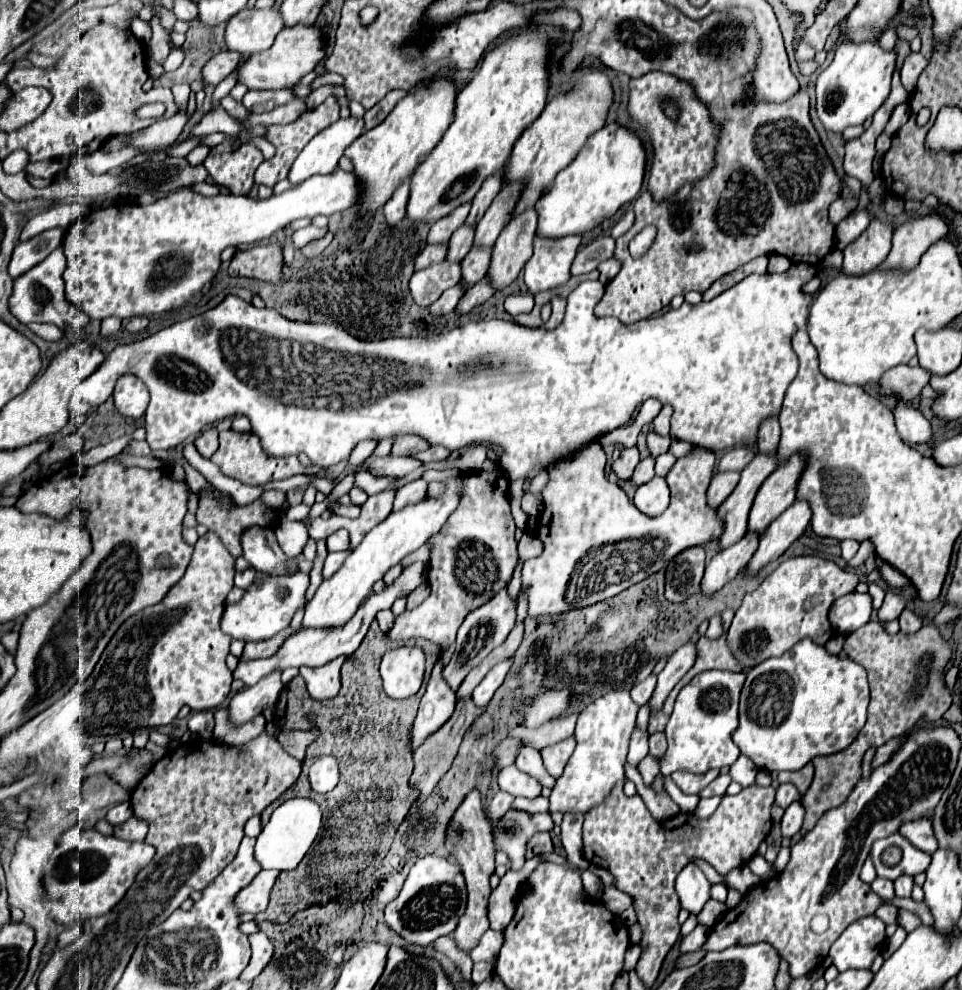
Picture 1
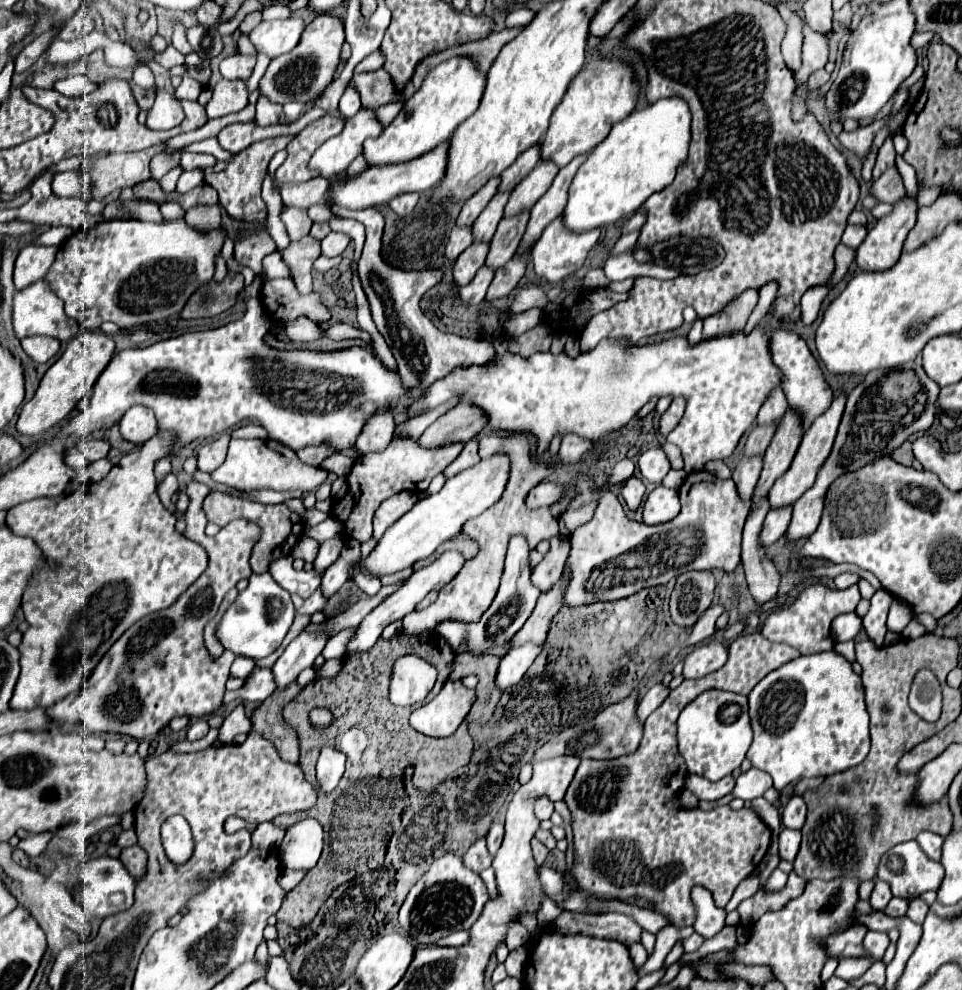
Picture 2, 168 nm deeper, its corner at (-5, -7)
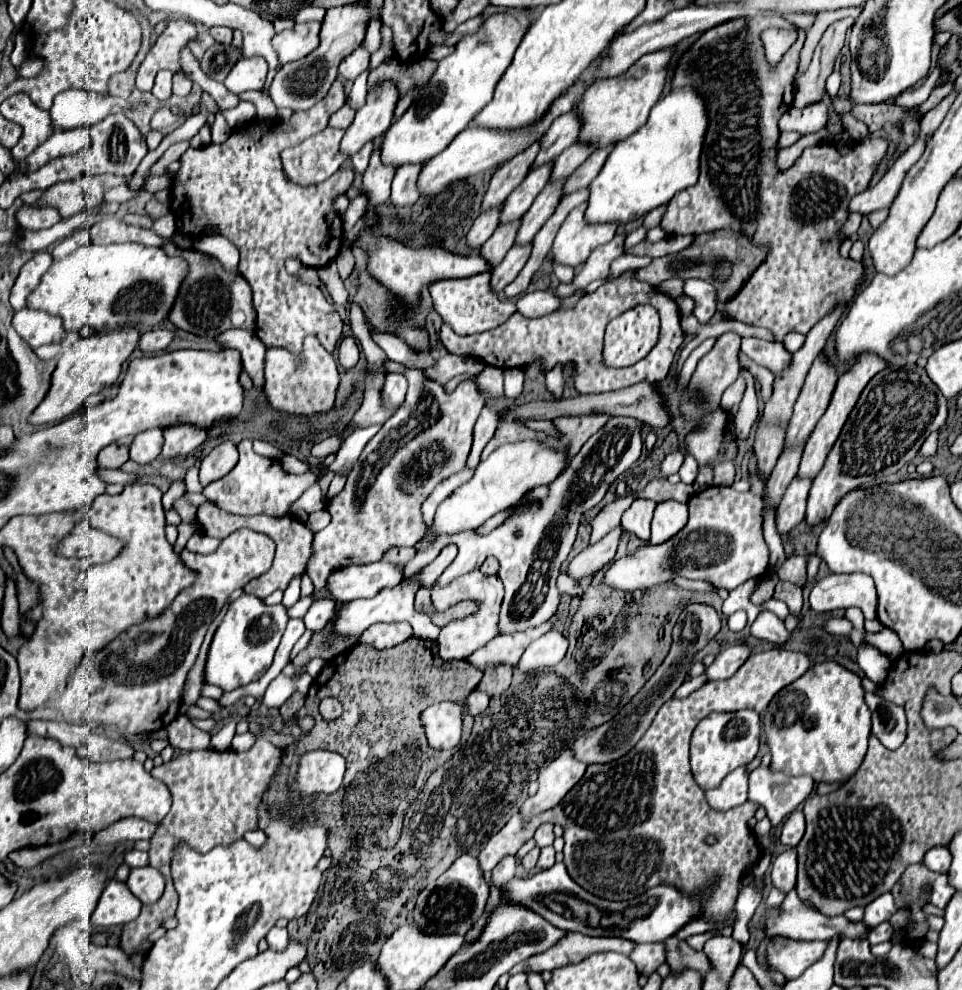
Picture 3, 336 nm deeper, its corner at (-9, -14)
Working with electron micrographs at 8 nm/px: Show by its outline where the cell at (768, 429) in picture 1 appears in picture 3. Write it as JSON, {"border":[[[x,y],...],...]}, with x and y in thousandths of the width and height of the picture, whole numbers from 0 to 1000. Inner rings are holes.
{"border":[[[767,358],[767,360],[769,360],[769,372],[771,372],[771,374],[778,374],[778,376],[784,380],[784,384],[790,388],[790,398],[792,398],[792,402],[798,404],[800,398],[802,398],[805,378],[802,378],[798,372],[792,372],[790,368],[780,366],[778,360],[771,360],[771,358]]]}

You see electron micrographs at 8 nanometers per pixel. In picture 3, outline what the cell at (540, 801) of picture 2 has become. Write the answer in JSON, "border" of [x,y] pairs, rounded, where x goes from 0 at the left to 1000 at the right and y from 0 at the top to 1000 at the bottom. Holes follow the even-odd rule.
{"border":[[[565,832],[557,838],[555,842],[555,848],[557,848],[557,855],[559,857],[565,857],[565,855],[572,855],[576,851],[576,840],[574,840],[574,832]]]}

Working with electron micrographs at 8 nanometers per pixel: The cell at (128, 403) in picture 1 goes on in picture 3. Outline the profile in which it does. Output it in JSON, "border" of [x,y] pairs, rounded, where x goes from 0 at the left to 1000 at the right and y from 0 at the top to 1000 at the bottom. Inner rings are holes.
{"border":[[[156,432],[146,438],[141,438],[137,451],[135,451],[135,465],[141,469],[156,469],[158,465],[164,463],[168,455],[170,442],[168,442],[168,432]]]}

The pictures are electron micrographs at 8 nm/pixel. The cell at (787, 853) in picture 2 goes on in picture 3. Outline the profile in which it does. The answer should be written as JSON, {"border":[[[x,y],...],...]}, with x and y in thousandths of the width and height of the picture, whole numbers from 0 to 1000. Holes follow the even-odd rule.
{"border":[[[825,857],[815,859],[802,871],[802,893],[815,903],[819,903],[827,895],[827,859]]]}

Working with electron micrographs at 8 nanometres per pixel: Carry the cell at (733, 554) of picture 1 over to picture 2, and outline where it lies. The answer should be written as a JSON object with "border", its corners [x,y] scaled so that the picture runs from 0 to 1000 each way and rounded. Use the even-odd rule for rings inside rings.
{"border":[[[813,512],[813,514],[800,514],[796,520],[796,526],[790,536],[790,548],[792,553],[798,553],[800,548],[807,548],[819,534],[823,520],[823,512]]]}

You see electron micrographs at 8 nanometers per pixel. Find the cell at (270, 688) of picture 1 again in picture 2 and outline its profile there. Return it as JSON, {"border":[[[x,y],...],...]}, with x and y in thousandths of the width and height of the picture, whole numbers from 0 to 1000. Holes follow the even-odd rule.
{"border":[[[314,639],[295,656],[291,666],[283,674],[285,688],[287,688],[287,700],[295,698],[301,690],[306,690],[314,676],[326,672],[326,666],[335,660],[339,647],[341,647],[339,641]]]}

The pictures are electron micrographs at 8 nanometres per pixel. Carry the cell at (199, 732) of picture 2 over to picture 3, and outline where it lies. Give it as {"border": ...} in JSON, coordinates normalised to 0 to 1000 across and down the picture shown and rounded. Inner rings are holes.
{"border":[[[193,723],[181,725],[175,733],[175,749],[183,758],[216,758],[218,756],[218,741],[200,733]]]}

